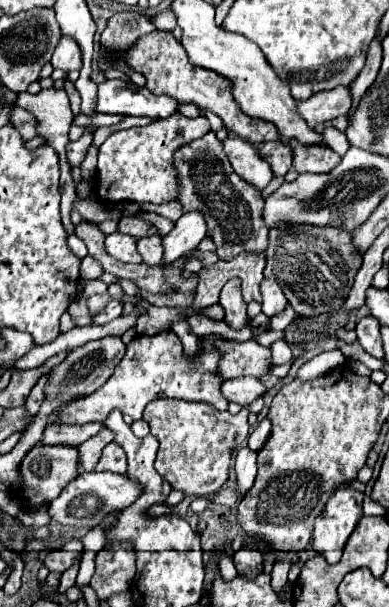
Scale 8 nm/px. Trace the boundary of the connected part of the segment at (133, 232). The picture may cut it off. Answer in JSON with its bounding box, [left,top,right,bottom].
[118,218,156,238]

